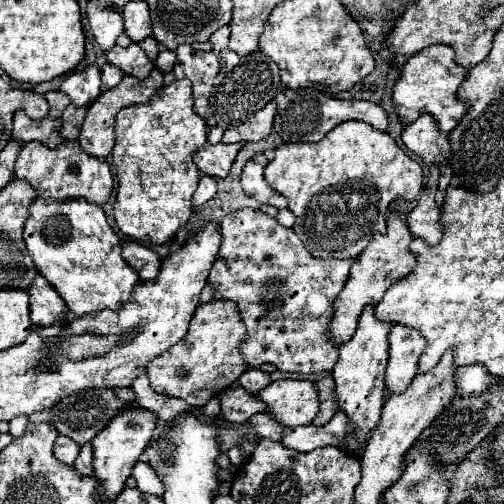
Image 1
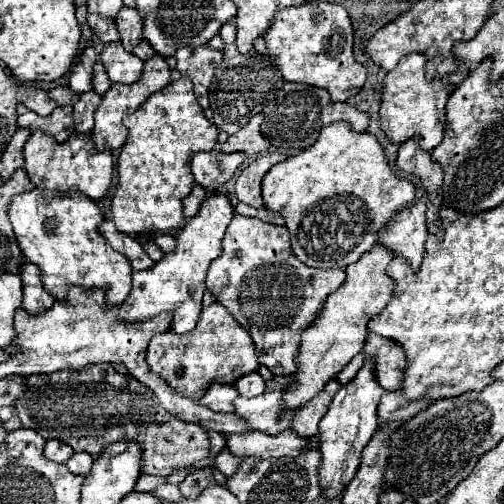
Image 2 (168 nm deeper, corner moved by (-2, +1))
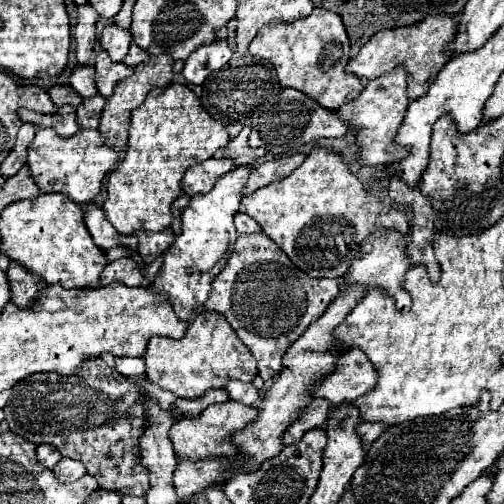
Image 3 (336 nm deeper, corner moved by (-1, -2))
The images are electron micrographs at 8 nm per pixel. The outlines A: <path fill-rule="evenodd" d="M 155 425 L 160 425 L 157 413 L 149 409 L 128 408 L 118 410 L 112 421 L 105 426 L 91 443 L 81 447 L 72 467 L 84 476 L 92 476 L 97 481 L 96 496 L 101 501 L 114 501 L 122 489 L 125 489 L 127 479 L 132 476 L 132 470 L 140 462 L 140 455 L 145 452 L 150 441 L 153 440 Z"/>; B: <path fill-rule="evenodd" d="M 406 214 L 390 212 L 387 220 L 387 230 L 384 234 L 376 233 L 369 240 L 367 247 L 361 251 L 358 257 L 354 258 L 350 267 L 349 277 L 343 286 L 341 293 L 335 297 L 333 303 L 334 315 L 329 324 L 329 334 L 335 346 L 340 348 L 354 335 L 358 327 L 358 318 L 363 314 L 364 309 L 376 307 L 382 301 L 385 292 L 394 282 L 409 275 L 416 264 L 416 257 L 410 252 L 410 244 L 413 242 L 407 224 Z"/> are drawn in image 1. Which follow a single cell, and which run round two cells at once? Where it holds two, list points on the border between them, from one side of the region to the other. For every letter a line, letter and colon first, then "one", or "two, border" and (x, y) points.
A: two, border (90, 443), (92, 449), (92, 476)
B: one

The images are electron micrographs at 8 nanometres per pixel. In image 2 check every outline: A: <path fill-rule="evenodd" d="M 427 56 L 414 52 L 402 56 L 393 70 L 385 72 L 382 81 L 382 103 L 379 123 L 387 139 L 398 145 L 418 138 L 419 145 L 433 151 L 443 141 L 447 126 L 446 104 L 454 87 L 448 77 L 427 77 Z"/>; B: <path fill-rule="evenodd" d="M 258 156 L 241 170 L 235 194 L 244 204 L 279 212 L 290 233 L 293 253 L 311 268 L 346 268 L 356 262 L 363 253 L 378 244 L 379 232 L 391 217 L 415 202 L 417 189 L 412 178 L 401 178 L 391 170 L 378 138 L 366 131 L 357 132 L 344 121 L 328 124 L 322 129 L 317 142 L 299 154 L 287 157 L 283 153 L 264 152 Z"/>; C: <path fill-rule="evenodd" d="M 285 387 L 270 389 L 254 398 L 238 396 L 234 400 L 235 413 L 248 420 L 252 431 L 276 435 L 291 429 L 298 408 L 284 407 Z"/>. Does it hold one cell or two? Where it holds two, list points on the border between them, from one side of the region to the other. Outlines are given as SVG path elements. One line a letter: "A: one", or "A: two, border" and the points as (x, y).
A: one
B: two, border (288, 157), (277, 162), (261, 180), (262, 200), (266, 207)
C: one

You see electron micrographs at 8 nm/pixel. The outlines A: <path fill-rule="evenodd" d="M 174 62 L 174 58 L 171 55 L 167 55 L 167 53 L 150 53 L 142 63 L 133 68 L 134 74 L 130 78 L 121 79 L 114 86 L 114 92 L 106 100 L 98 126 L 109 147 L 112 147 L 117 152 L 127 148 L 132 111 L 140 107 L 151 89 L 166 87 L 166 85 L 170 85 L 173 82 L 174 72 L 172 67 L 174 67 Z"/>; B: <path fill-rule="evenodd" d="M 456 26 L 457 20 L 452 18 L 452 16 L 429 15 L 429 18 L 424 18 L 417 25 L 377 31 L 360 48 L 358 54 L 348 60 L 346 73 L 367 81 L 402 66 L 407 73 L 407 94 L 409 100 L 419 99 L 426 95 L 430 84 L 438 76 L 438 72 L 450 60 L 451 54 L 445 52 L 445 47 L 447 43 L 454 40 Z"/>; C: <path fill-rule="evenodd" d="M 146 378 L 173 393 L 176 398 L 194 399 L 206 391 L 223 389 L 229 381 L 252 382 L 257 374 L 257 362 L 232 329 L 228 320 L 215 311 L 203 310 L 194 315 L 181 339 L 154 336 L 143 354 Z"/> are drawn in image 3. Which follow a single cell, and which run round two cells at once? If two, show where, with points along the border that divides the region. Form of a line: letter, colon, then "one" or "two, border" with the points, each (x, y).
A: one
B: one
C: one

